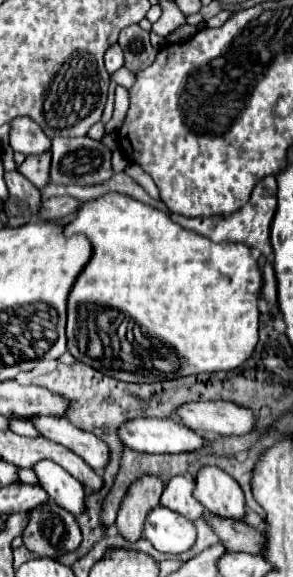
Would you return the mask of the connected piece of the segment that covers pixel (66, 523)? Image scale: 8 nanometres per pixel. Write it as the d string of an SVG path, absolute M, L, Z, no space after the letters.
M43 503L29 509L27 519L23 545L39 557L57 557L77 549L81 543L81 531L75 517L55 503Z

